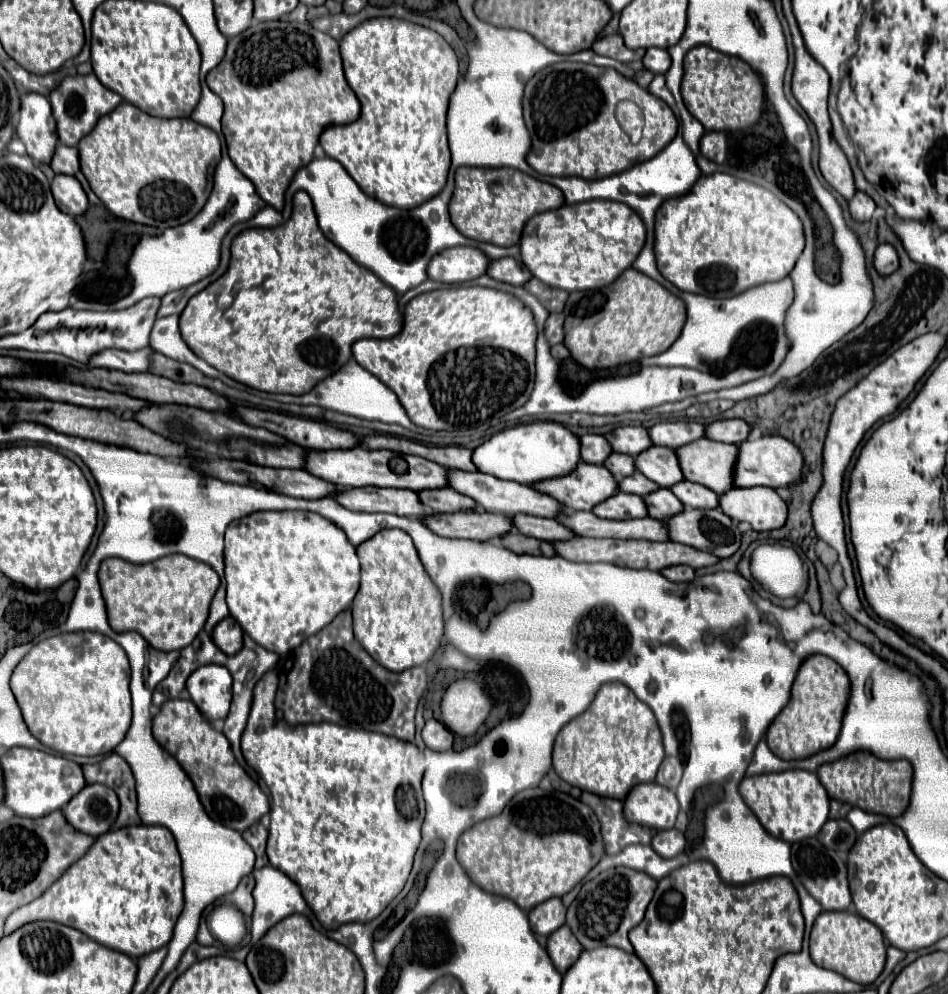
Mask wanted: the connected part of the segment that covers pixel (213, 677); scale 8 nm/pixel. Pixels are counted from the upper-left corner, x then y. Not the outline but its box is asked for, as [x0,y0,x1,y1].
[187,664,231,722]

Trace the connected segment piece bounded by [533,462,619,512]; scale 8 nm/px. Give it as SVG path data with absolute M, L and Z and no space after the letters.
M581 462L573 474L545 480L533 488L553 496L567 510L593 510L599 502L611 498L619 484L605 466Z

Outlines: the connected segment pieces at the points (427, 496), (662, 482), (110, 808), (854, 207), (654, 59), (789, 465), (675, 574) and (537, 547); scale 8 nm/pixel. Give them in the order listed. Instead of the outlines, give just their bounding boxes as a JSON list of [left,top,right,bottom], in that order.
[[419,488,477,514],[635,446,683,488],[65,784,119,836],[849,192,875,222],[643,48,671,74],[735,436,801,488],[661,566,695,582],[501,532,557,556]]

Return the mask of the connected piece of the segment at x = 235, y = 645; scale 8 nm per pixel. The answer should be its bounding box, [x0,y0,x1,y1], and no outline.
[213,618,243,654]

